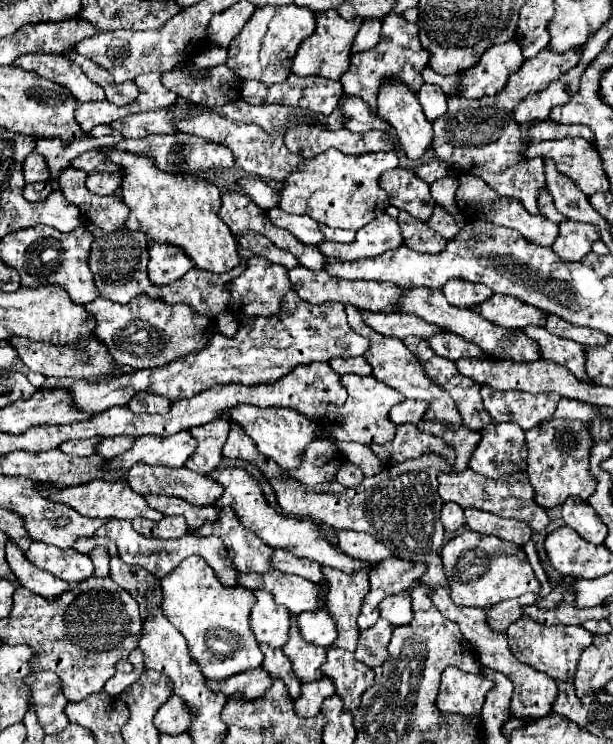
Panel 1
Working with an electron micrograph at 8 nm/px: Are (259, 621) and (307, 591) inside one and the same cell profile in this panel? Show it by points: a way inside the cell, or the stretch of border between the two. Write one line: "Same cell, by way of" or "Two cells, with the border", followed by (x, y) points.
Two cells, with the border (254, 592), (257, 590), (269, 591), (274, 596), (275, 602), (278, 605), (283, 605), (286, 609), (288, 609), (292, 617)

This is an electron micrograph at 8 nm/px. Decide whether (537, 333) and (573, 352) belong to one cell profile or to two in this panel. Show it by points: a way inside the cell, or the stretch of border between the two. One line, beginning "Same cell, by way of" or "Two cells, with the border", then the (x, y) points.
Same cell, by way of (547, 340), (553, 353)

